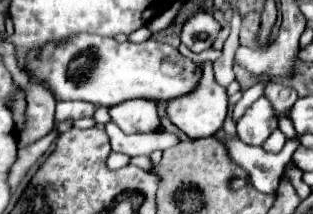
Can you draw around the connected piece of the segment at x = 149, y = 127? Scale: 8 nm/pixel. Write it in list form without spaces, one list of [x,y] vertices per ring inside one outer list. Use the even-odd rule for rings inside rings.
[[[126,100],[110,108],[110,118],[120,126],[122,132],[134,134],[134,132],[154,132],[158,130],[158,114],[156,104],[152,100]]]

